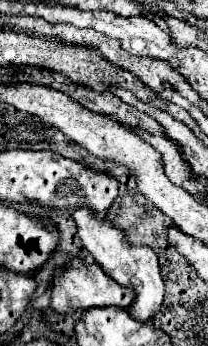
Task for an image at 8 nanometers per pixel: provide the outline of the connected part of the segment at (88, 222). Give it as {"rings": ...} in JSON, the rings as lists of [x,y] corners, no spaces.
{"rings":[[[77,209],[73,211],[73,219],[79,227],[79,237],[83,241],[83,245],[87,247],[87,251],[93,255],[93,259],[103,267],[103,271],[117,281],[123,287],[129,287],[135,291],[135,299],[133,303],[127,307],[129,315],[137,321],[153,321],[159,311],[161,311],[161,303],[163,303],[163,279],[159,273],[159,263],[157,263],[157,255],[149,249],[149,247],[135,247],[131,243],[125,241],[125,235],[117,229],[111,227],[105,221],[99,221],[93,217],[93,213],[89,209]]]}

